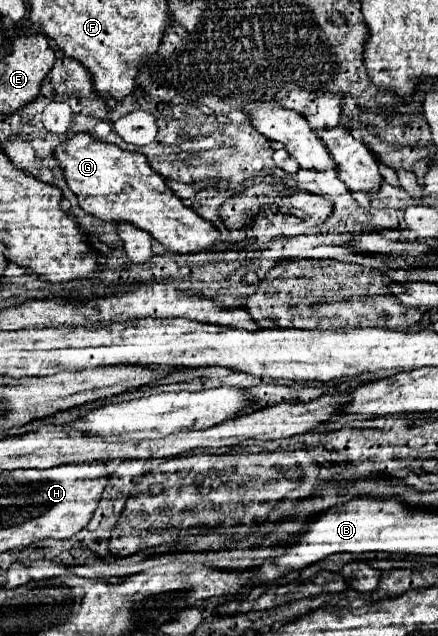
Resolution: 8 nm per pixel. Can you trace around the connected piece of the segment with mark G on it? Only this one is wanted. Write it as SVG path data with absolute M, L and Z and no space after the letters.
M78 133L72 139L60 143L54 149L54 155L60 163L60 167L64 169L64 177L68 181L68 187L74 191L74 195L80 201L80 207L102 219L102 221L114 221L114 223L130 223L134 227L140 227L144 231L148 231L156 241L160 241L168 251L172 253L198 253L198 251L208 251L216 245L220 231L206 219L202 219L192 207L184 205L182 199L164 183L164 177L160 173L156 173L148 159L142 153L130 153L130 151L122 151L116 145L104 143L100 139L94 139L88 133Z

